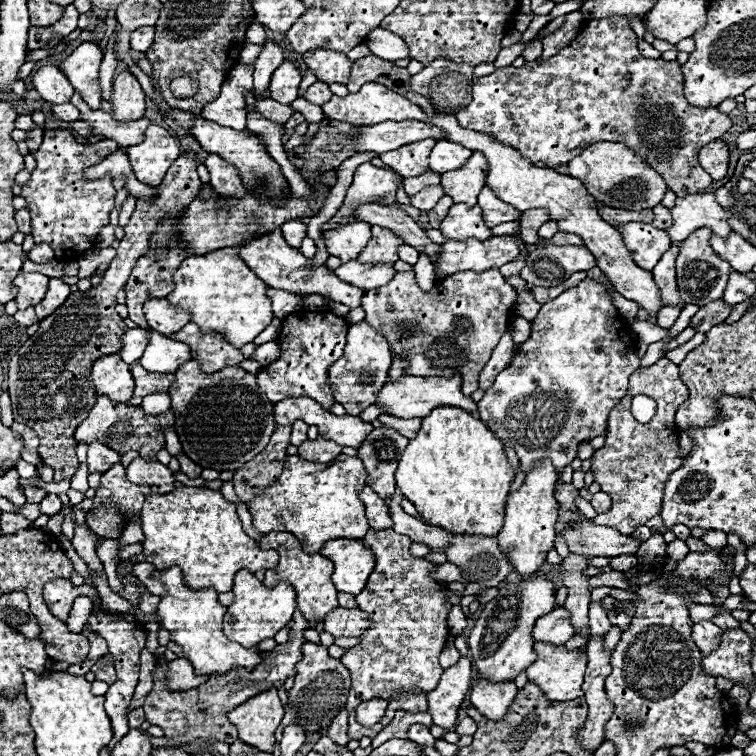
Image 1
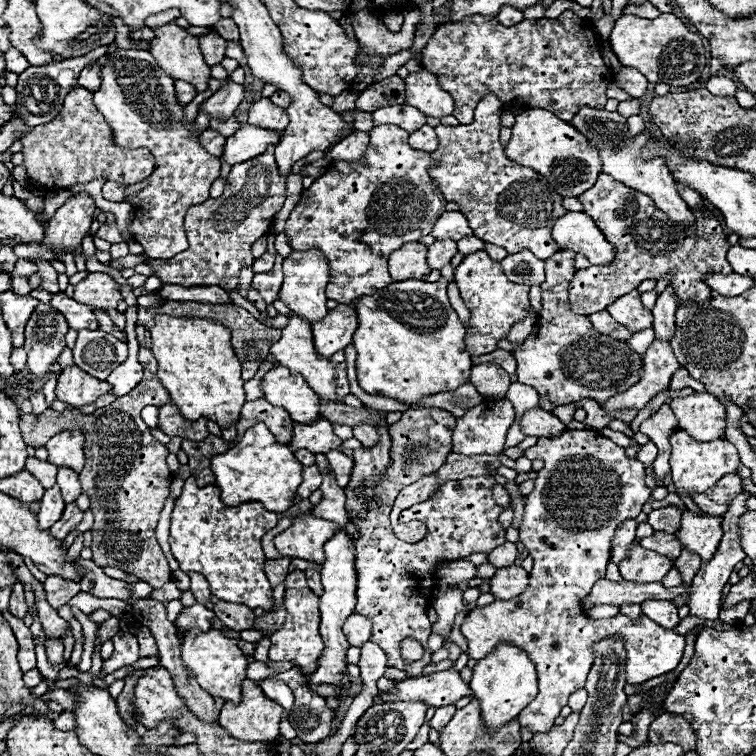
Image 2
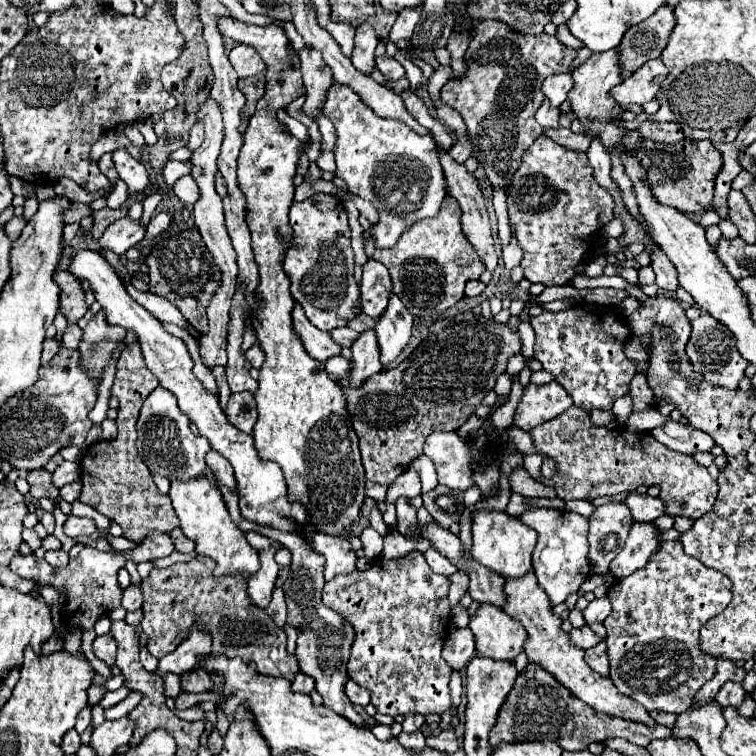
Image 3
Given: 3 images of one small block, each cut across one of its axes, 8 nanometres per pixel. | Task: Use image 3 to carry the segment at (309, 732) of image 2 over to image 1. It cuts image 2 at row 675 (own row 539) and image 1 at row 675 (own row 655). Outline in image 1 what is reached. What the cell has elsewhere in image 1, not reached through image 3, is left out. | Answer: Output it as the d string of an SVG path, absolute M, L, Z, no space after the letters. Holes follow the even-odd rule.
M304 642L302 652L304 652L304 658L296 666L298 668L296 682L292 690L288 690L288 706L284 708L284 718L276 730L278 740L282 738L282 732L286 726L290 724L300 726L300 720L302 724L316 724L316 726L326 728L334 720L334 716L342 710L348 698L350 672L340 664L340 660L332 658L324 646L312 644L312 642Z

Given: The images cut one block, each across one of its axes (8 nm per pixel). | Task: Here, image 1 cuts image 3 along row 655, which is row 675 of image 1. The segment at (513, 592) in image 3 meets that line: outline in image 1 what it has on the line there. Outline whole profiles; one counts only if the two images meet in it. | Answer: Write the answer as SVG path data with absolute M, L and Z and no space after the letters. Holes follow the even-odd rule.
M534 644L534 650L538 654L538 660L526 670L526 676L532 684L542 688L546 700L550 702L562 702L562 700L574 700L580 696L580 686L584 680L586 670L586 656L580 656L578 650L566 650L564 646L552 648L552 644Z

